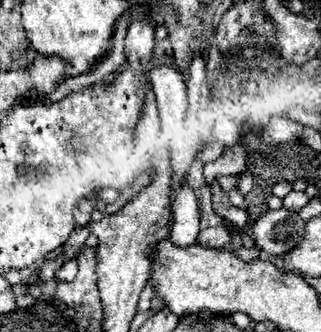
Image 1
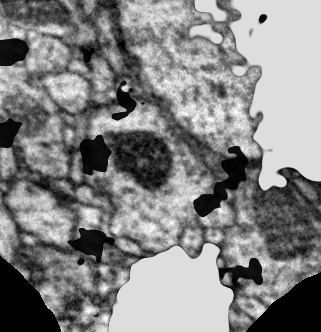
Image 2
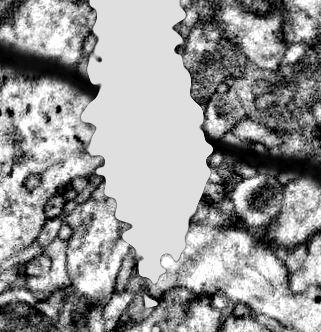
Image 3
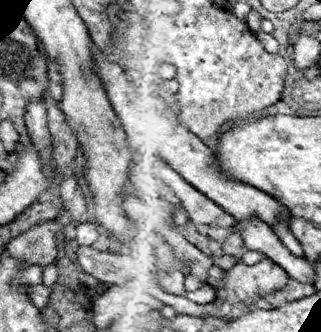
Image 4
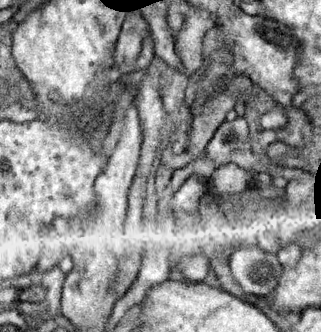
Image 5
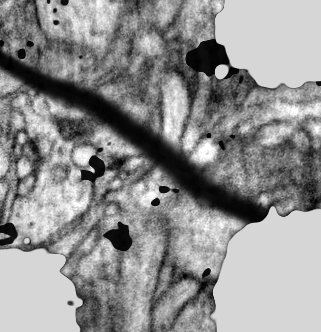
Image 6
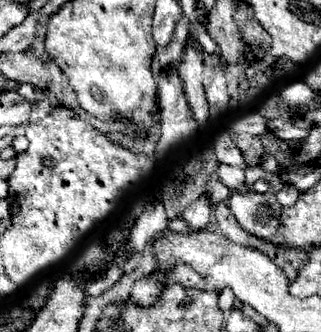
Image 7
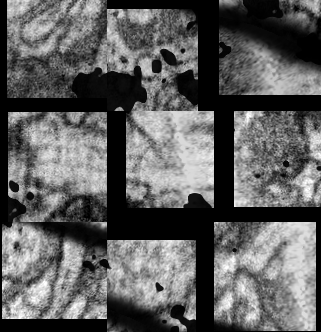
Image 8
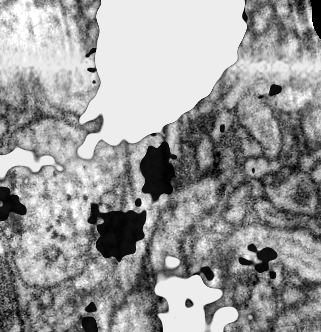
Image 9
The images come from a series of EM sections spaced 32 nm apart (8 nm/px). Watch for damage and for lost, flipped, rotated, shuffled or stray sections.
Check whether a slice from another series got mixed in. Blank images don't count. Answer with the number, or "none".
2

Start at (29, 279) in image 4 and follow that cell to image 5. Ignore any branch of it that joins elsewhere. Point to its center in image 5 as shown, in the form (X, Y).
(290, 255)

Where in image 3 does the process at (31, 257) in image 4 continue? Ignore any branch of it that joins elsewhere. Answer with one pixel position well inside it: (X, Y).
(255, 200)

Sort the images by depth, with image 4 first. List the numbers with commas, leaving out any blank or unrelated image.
4, 9, 7, 5, 3, 1, 6, 8

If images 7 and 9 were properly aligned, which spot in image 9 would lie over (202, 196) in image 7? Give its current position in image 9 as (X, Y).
(235, 193)

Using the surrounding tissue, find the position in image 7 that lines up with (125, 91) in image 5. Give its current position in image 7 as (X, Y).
(169, 84)

